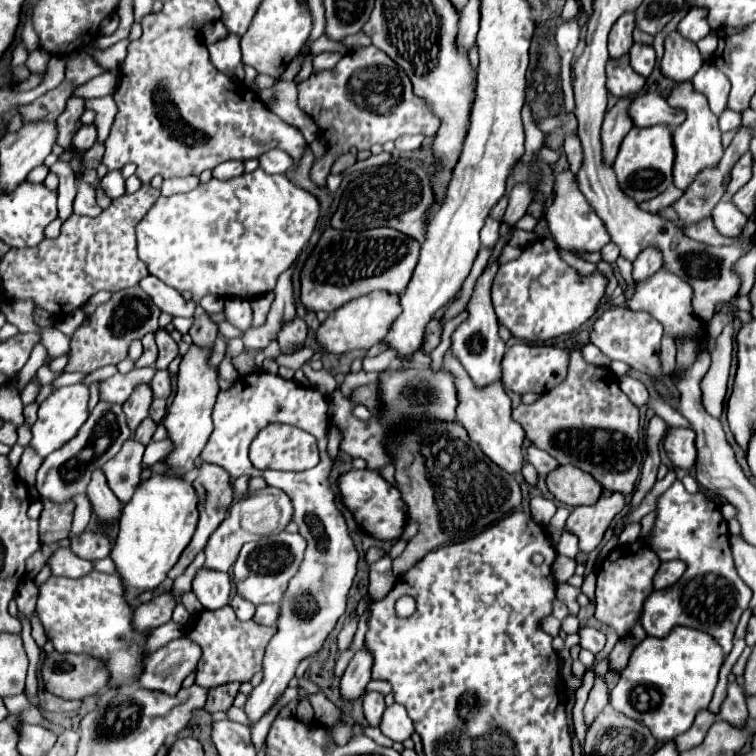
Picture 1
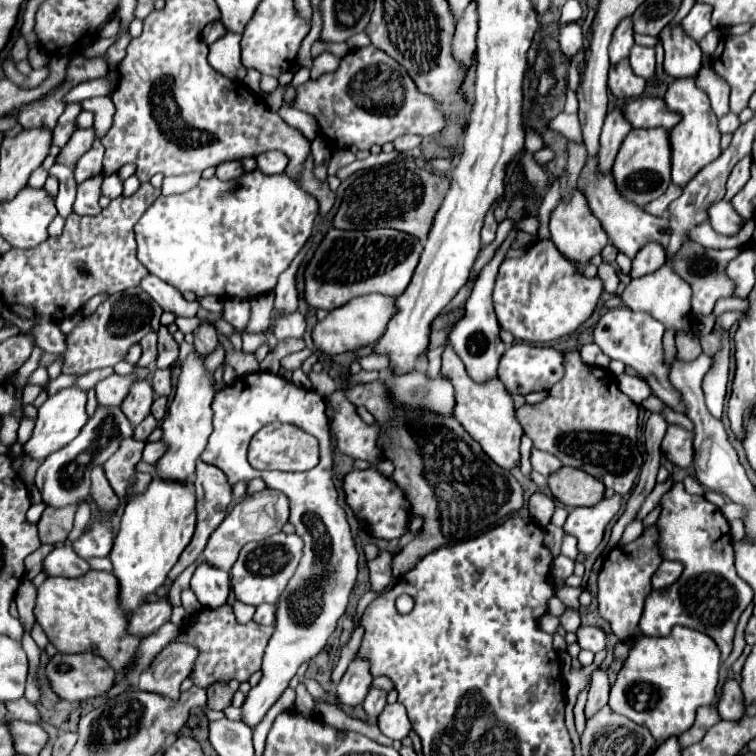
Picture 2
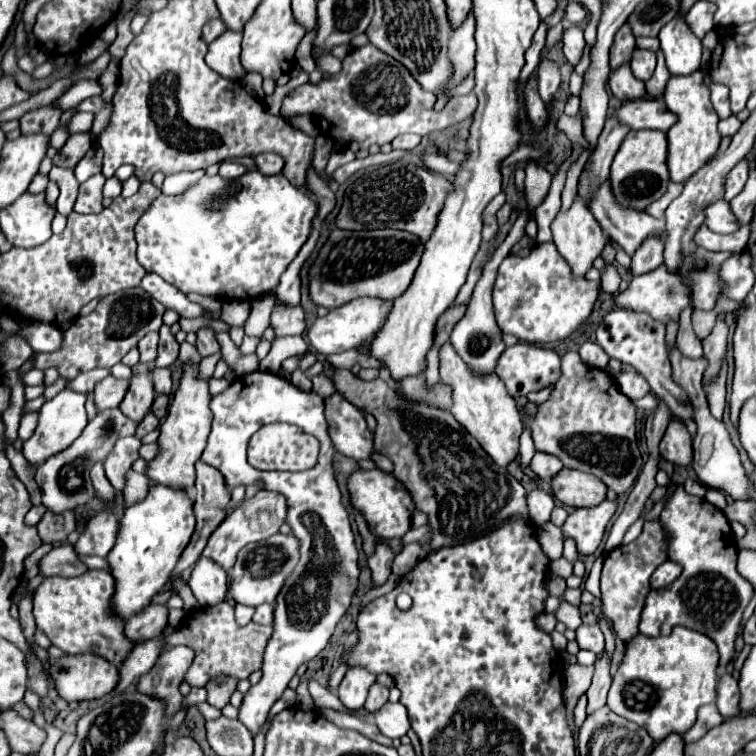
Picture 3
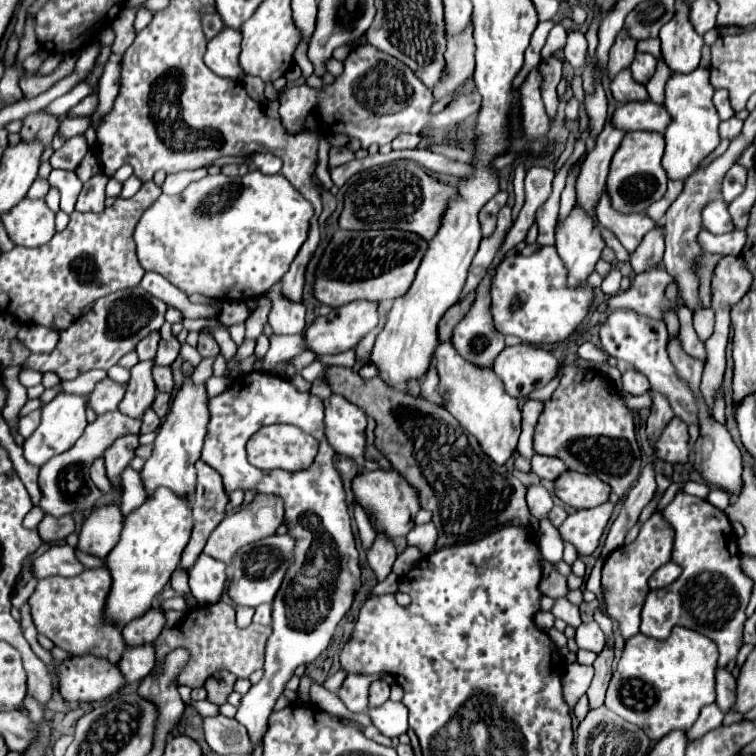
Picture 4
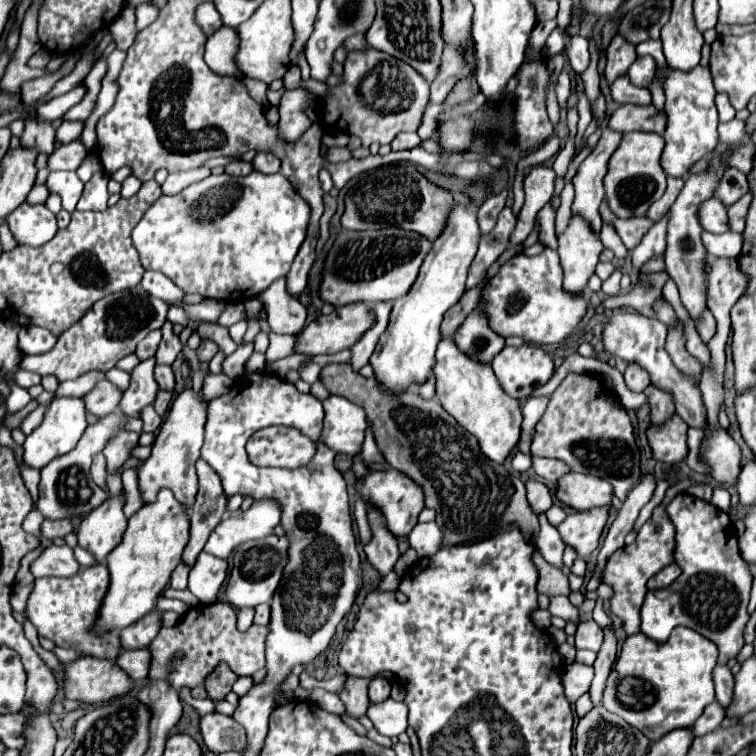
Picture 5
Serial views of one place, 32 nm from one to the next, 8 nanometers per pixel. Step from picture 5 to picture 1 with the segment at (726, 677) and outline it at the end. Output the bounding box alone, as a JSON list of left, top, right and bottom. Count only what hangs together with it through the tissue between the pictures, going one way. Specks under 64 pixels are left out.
[720,682,748,726]

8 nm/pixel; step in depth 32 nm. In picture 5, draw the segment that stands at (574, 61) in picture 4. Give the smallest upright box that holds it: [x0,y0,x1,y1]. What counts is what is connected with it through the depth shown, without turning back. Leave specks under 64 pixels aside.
[568,36,592,76]

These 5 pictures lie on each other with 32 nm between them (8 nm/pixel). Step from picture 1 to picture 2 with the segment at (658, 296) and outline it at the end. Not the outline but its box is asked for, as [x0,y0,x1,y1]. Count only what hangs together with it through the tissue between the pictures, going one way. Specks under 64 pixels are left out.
[620,264,690,330]

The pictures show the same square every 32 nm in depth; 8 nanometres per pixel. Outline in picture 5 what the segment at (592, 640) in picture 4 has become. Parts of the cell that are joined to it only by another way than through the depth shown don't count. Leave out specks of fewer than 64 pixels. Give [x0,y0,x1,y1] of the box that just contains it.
[576,620,604,652]

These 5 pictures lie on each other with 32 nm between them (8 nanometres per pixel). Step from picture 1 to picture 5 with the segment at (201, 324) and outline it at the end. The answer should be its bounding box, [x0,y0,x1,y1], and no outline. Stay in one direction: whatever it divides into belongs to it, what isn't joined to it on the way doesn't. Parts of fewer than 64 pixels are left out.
[198,340,218,362]

